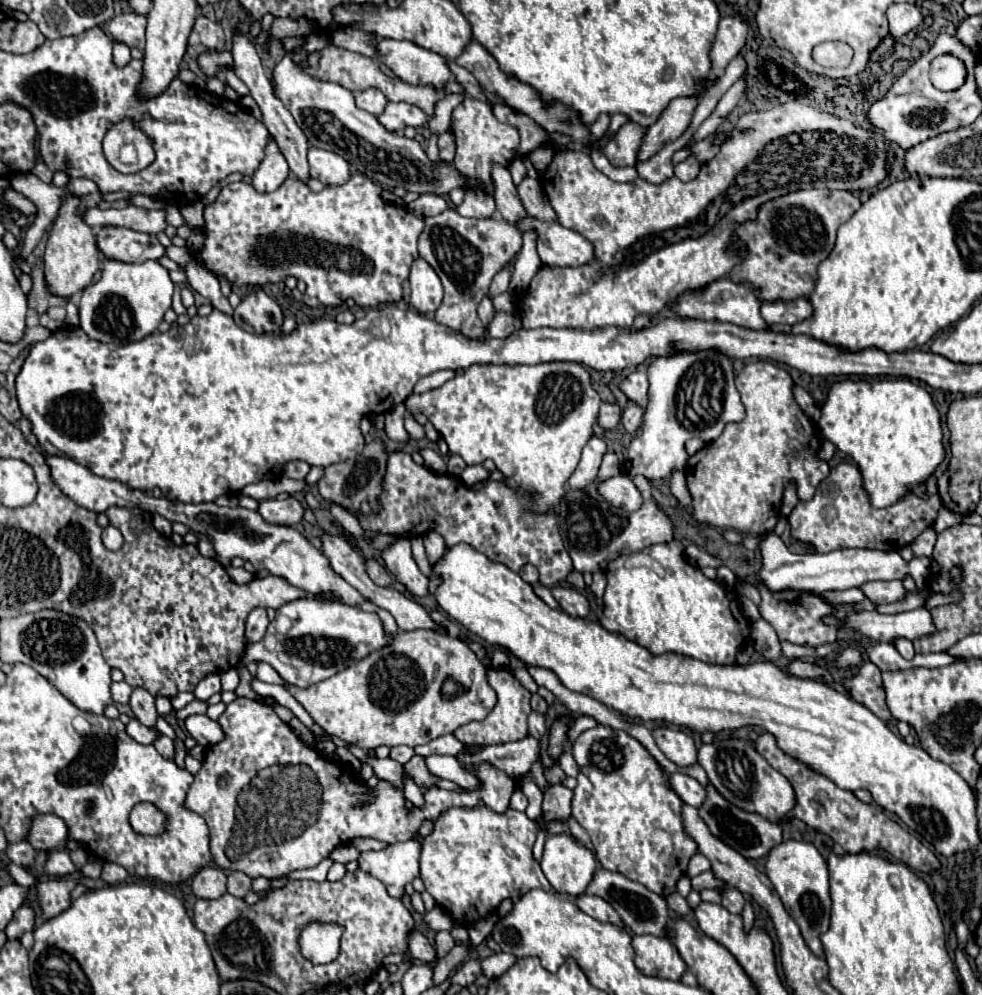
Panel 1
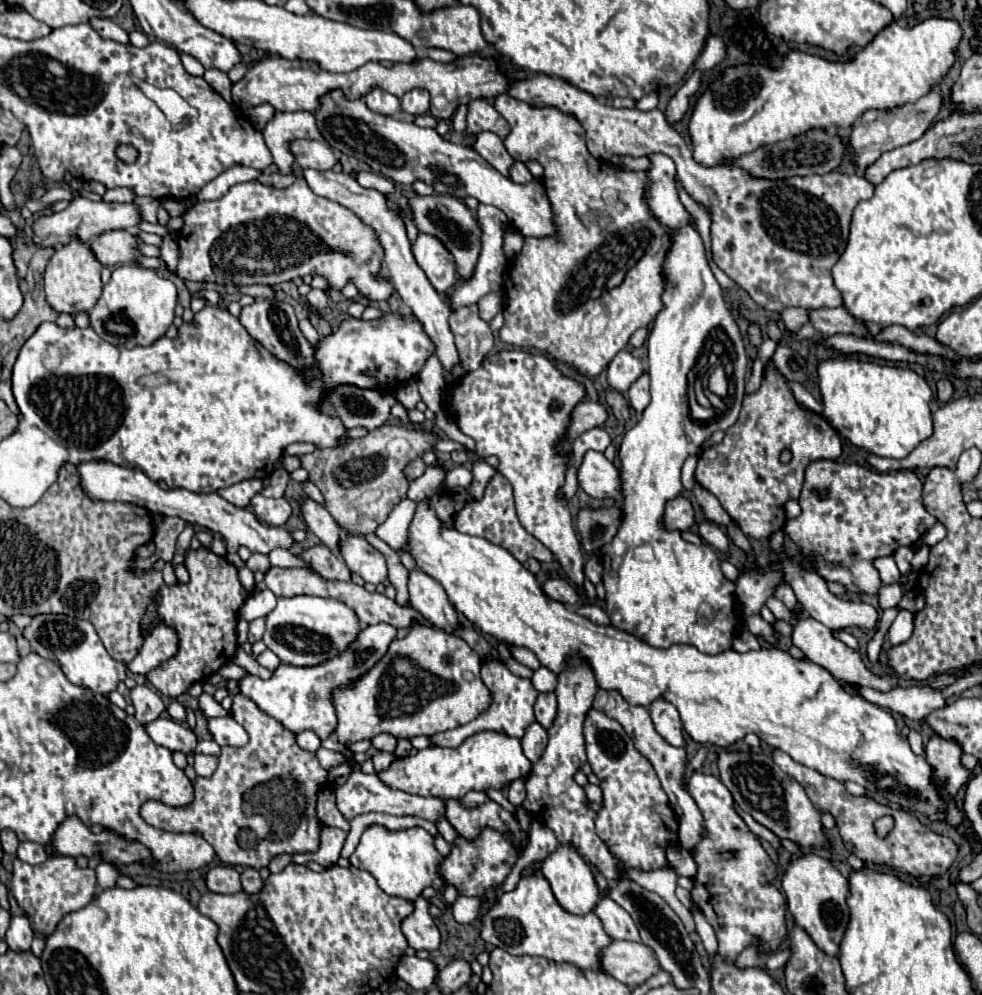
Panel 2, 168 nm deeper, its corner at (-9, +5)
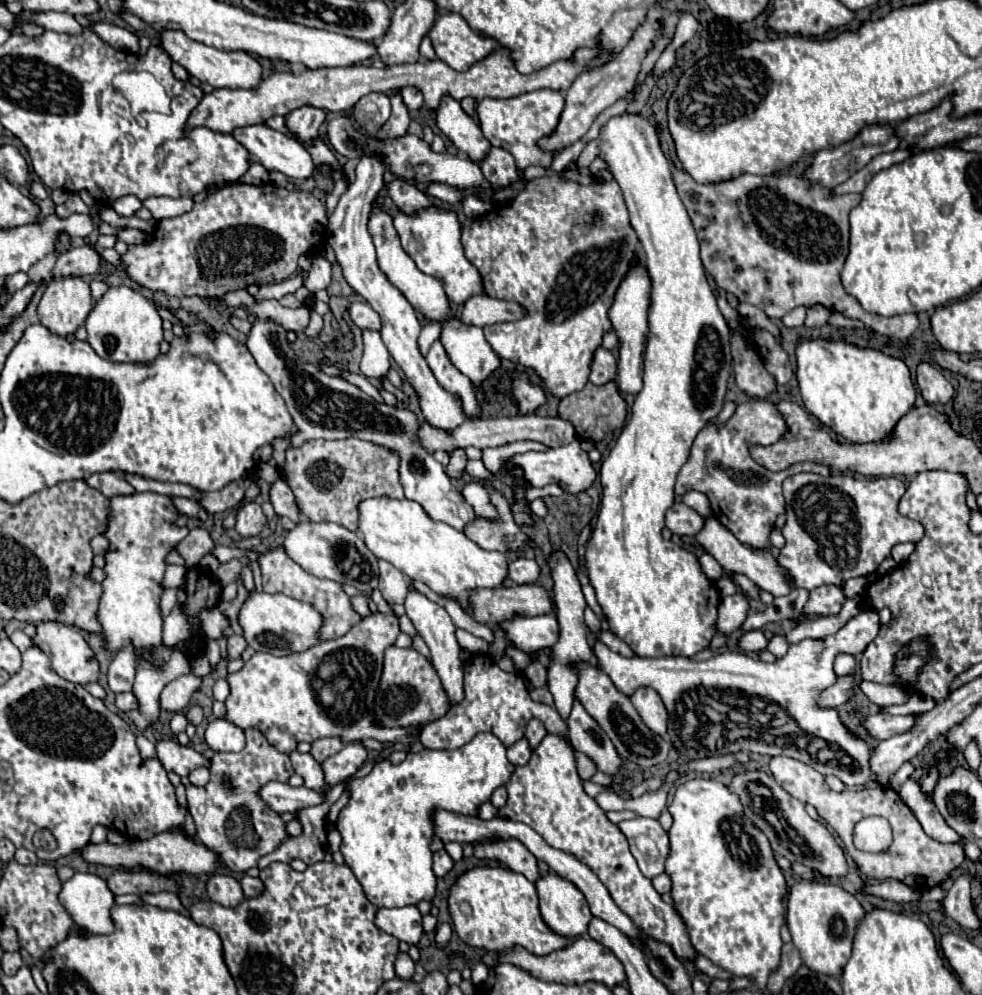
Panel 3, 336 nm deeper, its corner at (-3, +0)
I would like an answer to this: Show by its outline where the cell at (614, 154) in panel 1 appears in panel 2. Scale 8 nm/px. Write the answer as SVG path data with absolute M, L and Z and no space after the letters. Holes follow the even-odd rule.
M501 64L503 72L513 80L509 86L509 94L517 100L523 100L531 106L555 106L563 112L573 114L587 132L587 148L593 158L605 162L615 154L621 156L645 156L651 152L663 152L673 158L677 166L677 178L685 192L699 202L711 216L711 254L713 262L733 278L759 306L771 312L783 312L789 306L803 308L837 308L843 306L841 292L835 288L831 278L831 268L843 254L849 236L851 214L859 200L869 200L873 196L873 184L857 174L829 172L829 174L813 174L809 178L783 178L783 180L767 180L767 178L749 178L745 170L737 166L713 166L705 168L693 160L691 148L687 148L685 140L679 132L667 122L665 114L655 108L649 112L637 108L613 108L605 98L593 98L591 94L575 88L567 80L557 76L545 76L515 68L513 64Z

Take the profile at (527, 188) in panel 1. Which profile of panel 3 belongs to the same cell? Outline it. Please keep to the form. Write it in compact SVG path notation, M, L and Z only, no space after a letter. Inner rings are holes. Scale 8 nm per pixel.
M491 147L491 153L481 163L481 171L483 171L485 179L491 179L491 183L499 183L503 187L513 185L521 177L511 153L503 151L499 147Z

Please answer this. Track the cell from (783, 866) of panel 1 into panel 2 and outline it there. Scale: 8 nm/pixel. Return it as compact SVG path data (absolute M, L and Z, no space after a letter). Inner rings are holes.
M805 854L789 864L783 876L783 892L787 896L787 908L793 914L795 924L801 926L825 954L839 956L839 944L849 924L847 878L829 860L817 854Z

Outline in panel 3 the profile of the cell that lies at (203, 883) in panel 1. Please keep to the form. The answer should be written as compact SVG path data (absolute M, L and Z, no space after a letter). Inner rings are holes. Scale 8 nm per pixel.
M221 873L209 877L207 895L211 901L225 905L225 907L235 907L245 899L239 881L233 879L231 875L221 875Z

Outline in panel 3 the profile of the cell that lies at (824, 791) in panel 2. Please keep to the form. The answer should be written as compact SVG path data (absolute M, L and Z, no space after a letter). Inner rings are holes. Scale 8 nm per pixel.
M779 755L779 757L771 759L769 767L771 767L775 781L787 793L797 797L801 803L811 803L817 809L821 819L827 821L827 825L841 837L841 841L847 847L847 853L853 857L857 867L869 877L899 879L917 891L925 891L933 885L939 885L943 879L947 879L949 871L957 869L965 859L965 851L957 843L943 845L943 843L931 839L923 831L923 827L919 825L915 815L911 815L911 809L899 799L899 795L893 789L869 787L869 789L861 789L861 791L835 793L815 769L807 767L805 763L799 763L797 759ZM867 815L883 815L891 823L893 843L889 849L885 849L881 853L865 853L853 845L853 827Z

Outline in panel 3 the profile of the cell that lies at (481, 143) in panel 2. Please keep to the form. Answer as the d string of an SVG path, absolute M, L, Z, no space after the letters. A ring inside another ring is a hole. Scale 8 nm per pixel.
M443 97L439 111L435 111L437 127L453 141L453 145L463 151L471 161L483 163L491 151L491 143L485 139L477 121L463 113L459 101Z

